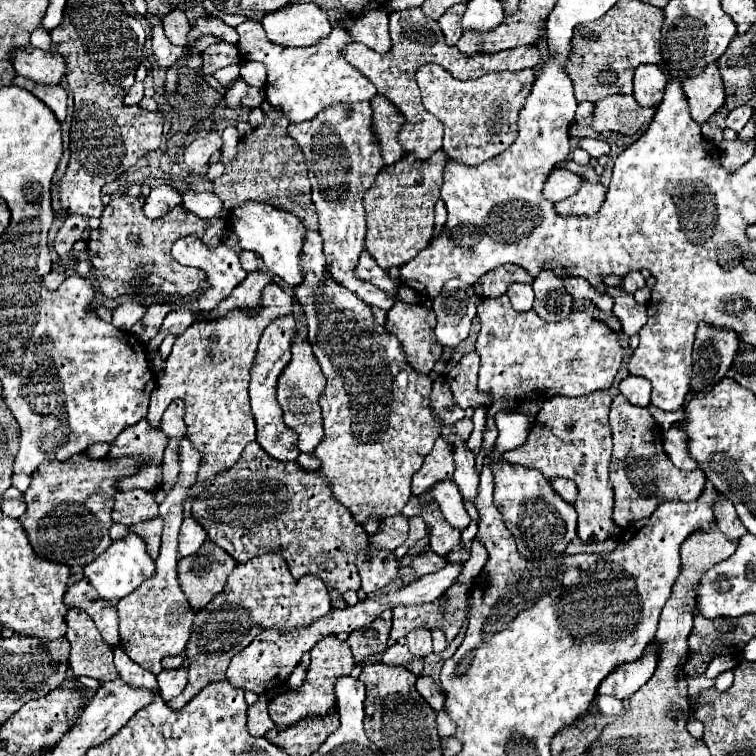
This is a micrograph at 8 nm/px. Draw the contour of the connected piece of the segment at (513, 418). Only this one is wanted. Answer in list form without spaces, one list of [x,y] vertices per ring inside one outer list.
[[[498,412],[496,426],[498,426],[498,440],[496,440],[496,454],[504,454],[510,448],[518,448],[526,442],[528,430],[532,428],[532,416],[524,412]]]

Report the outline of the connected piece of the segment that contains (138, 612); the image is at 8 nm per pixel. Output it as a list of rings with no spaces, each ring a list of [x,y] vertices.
[[[184,436],[178,444],[178,460],[180,460],[180,474],[174,484],[174,488],[166,494],[164,502],[160,504],[160,516],[164,520],[164,530],[162,530],[162,546],[160,546],[160,556],[156,560],[156,574],[142,582],[136,592],[132,592],[128,598],[122,598],[116,608],[120,616],[120,646],[122,650],[142,668],[150,670],[152,674],[162,672],[162,658],[166,656],[176,656],[182,654],[190,634],[192,634],[192,620],[194,620],[194,610],[190,608],[180,582],[178,582],[178,532],[184,520],[184,502],[190,496],[190,488],[196,482],[198,470],[200,470],[200,452],[194,450],[192,442]]]

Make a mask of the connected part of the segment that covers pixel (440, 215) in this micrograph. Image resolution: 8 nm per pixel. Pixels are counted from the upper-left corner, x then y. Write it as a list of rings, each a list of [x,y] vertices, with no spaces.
[[[436,204],[436,226],[434,226],[432,240],[438,238],[438,234],[444,230],[444,226],[446,226],[446,208],[444,208],[444,204]]]

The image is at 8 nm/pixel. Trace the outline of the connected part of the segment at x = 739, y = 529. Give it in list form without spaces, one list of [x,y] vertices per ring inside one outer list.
[[[720,496],[714,504],[712,504],[712,510],[714,510],[714,518],[716,518],[716,526],[728,536],[728,538],[742,538],[748,530],[744,528],[744,524],[740,522],[732,502],[728,502],[728,498]]]

